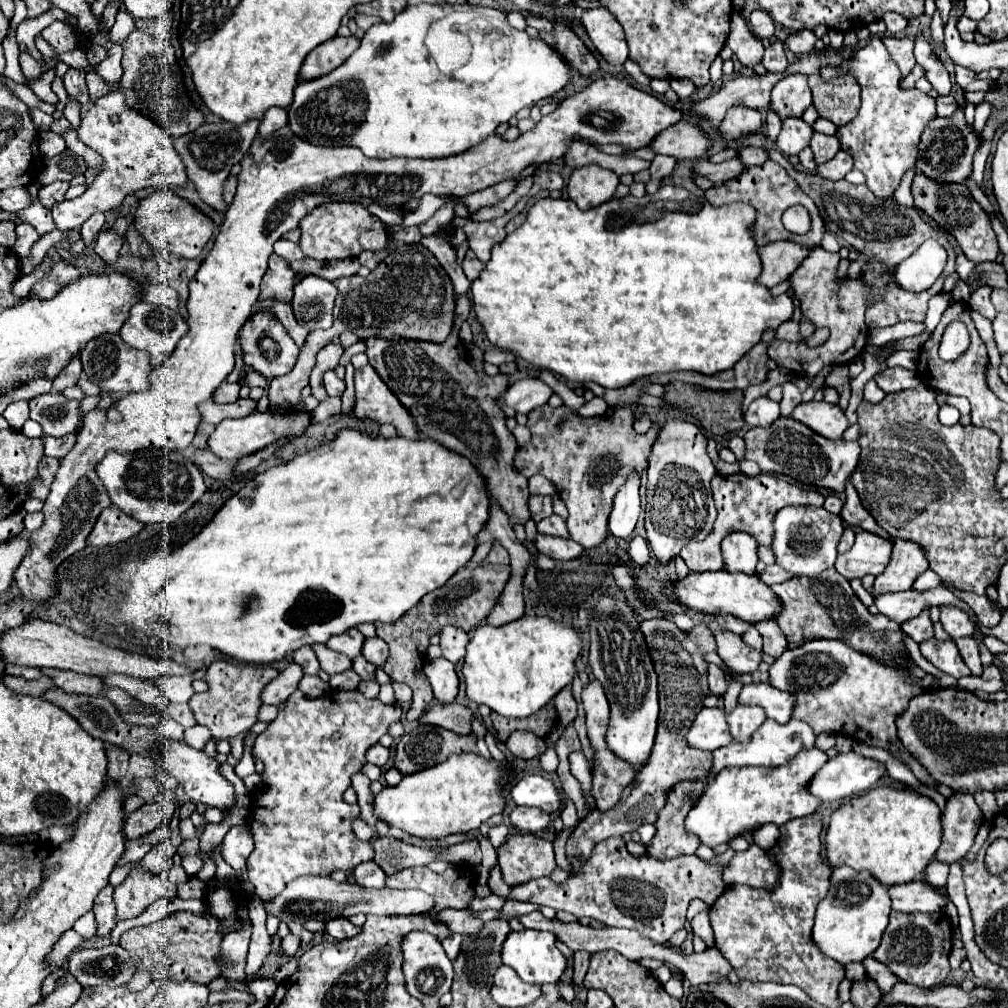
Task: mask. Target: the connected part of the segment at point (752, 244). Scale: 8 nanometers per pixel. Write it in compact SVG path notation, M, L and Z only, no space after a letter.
M666 185L666 197L662 195L662 191L656 191L656 195L650 195L650 199L648 195L644 195L642 199L632 197L626 201L610 199L608 203L602 203L600 207L594 207L590 211L578 209L576 203L570 199L552 199L552 197L540 199L536 201L536 205L530 207L526 221L514 233L510 233L500 245L492 249L492 259L488 261L480 277L472 283L474 311L494 347L512 351L514 355L520 355L528 363L554 371L568 381L578 381L578 383L594 381L602 387L616 389L616 387L626 387L632 379L654 373L698 371L704 375L714 375L726 371L738 359L742 359L756 343L760 343L762 335L768 329L778 329L784 321L790 321L794 313L794 303L790 295L772 297L770 289L756 283L762 273L762 263L758 255L758 245L750 233L750 225L754 223L754 217L756 217L756 209L752 209L746 203L714 207L704 197L696 197L690 191L676 185Z

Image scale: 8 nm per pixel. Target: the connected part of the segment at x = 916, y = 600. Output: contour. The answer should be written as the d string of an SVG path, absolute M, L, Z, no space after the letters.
M938 585L938 587L934 587L934 589L930 589L930 591L924 591L924 593L918 593L918 591L904 591L904 593L886 593L886 595L878 595L874 603L876 603L876 607L880 609L880 613L882 613L884 617L888 617L890 621L896 621L898 625L902 625L904 621L910 621L910 619L914 619L914 617L918 617L918 615L922 613L922 609L930 609L930 607L934 607L934 605L956 605L956 607L960 607L960 609L964 609L964 611L970 617L970 620L974 623L976 627L976 631L974 632L973 637L974 639L976 639L976 641L978 641L979 646L983 645L982 643L983 633L978 627L978 625L976 625L976 623L973 621L973 617L975 616L974 611L970 611L970 609L968 609L968 607L966 607L966 605L964 605L964 603L962 603L960 599L956 599L956 597L952 595L952 591L948 591L948 589L944 587L944 585Z

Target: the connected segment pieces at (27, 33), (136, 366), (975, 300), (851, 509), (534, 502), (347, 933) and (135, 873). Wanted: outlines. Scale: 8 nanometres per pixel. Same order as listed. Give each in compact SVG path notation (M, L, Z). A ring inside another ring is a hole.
M54 9L42 13L40 17L26 17L18 27L16 27L16 41L18 41L18 47L20 51L26 51L33 58L42 64L43 72L50 70L50 67L44 61L43 55L38 51L35 45L34 37L44 29L48 27L50 23L54 23L56 19L66 19L68 15L64 11L58 11L54 13Z
M100 335L96 339L92 339L84 351L80 353L82 359L82 367L86 377L96 383L100 389L104 391L112 391L116 395L126 395L132 391L142 391L148 389L148 373L152 371L150 363L148 363L148 353L146 351L138 351L134 347L128 347L120 335Z
M990 287L976 289L976 291L972 293L970 301L968 301L968 307L974 309L974 311L978 311L978 313L982 313L984 317L988 317L988 319L992 321L992 319L996 317L996 309L994 309L994 305L990 303L990 293L992 293Z
M848 481L846 485L846 497L848 497L848 503L844 503L844 509L840 511L840 517L844 523L848 523L850 527L860 527L864 531L870 531L870 533L880 533L880 537L886 537L888 541L894 541L876 521L874 517L870 517L870 513L866 513L866 509L862 509L862 503L858 499L858 493L854 491L852 483Z
M542 495L530 497L530 513L532 513L532 519L536 523L542 521L544 517L550 517L554 513L554 509L552 509L552 497L542 497Z
M338 917L338 919L330 919L326 923L326 931L330 937L334 937L336 941L344 941L344 939L350 939L350 937L356 937L360 931L360 927L352 925L348 919L344 917Z
M134 863L132 873L126 877L126 881L118 887L114 887L114 903L116 903L116 919L132 919L144 913L144 909L162 899L162 897L174 897L176 889L164 875L150 875L140 869L138 863Z

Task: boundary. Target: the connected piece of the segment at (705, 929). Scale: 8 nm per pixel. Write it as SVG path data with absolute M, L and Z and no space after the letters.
M710 909L698 913L698 915L692 919L692 929L694 929L694 935L702 937L708 947L714 947L714 937L712 937L712 927L710 927L710 919L708 919L708 911L710 911Z

